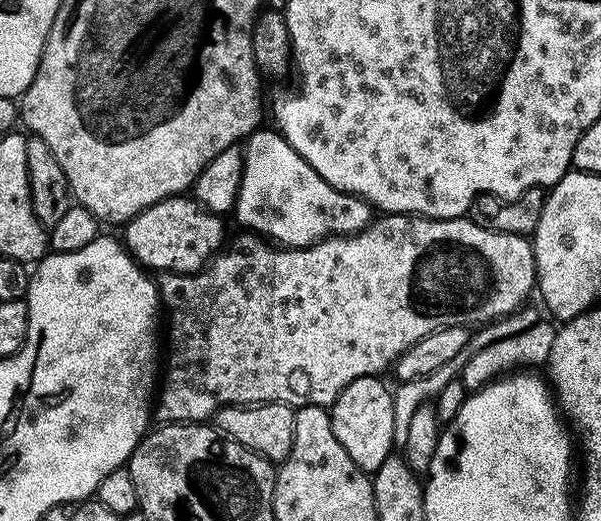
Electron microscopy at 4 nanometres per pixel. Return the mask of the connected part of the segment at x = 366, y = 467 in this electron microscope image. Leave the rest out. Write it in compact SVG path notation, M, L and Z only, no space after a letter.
M380 376L355 379L333 400L329 418L335 439L343 443L343 451L364 473L372 475L395 449L393 439L394 406L392 388L381 382Z

